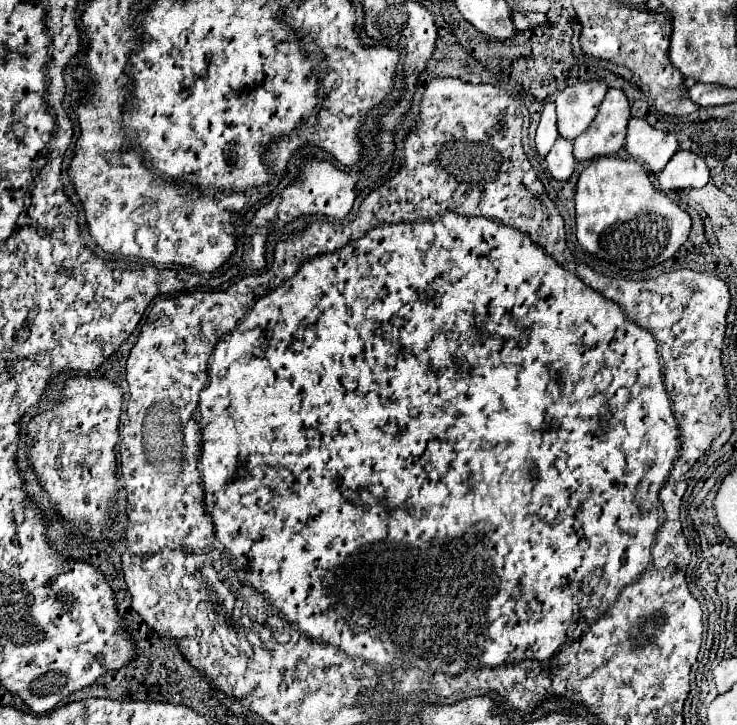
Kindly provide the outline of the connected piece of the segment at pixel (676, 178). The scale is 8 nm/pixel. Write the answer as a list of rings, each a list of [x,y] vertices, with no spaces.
[[[679,150],[665,170],[659,174],[659,188],[667,190],[685,190],[685,188],[703,188],[709,182],[709,168],[705,160],[693,152]]]

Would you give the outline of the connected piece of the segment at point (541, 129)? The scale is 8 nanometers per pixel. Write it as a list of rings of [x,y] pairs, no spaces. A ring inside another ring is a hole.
[[[545,104],[539,126],[537,126],[537,136],[535,136],[537,152],[541,156],[545,156],[549,152],[549,148],[553,146],[553,142],[557,140],[557,136],[559,136],[559,132],[557,132],[557,124],[555,124],[555,106]]]

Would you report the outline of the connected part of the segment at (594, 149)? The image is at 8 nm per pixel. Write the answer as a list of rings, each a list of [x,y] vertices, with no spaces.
[[[609,88],[589,128],[573,140],[573,154],[579,162],[597,156],[615,154],[625,142],[627,122],[631,118],[629,100],[621,88]]]

